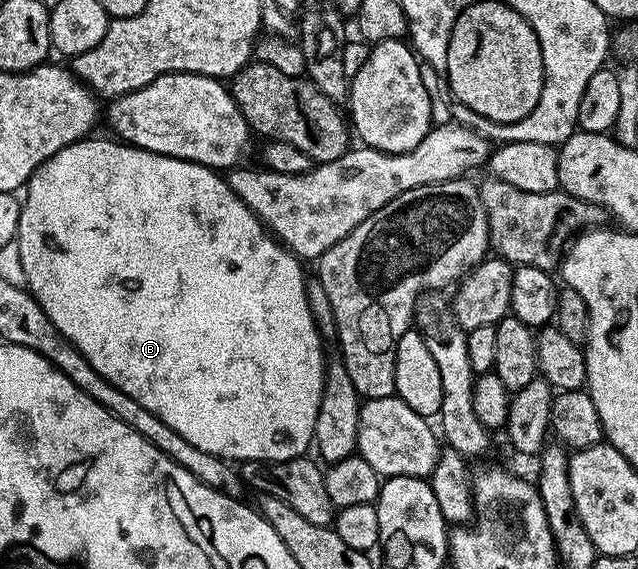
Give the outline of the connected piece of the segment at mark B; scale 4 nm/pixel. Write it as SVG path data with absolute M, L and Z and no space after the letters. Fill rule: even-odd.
M87 137L80 140L79 143L61 147L47 163L41 163L34 170L33 177L30 178L30 182L24 188L26 199L24 195L24 198L21 200L22 212L20 213L20 221L18 222L16 248L18 247L18 259L22 262L22 275L26 278L24 280L26 290L33 295L34 300L40 305L40 309L44 309L48 321L52 321L52 325L56 325L58 332L89 361L92 369L96 369L96 373L100 373L109 383L116 385L116 389L128 393L128 397L132 397L132 401L140 401L140 405L144 405L144 409L148 409L148 413L160 417L160 421L164 421L164 425L168 425L168 429L176 429L176 433L180 433L180 437L184 437L184 441L192 441L192 445L196 445L196 449L204 449L204 453L212 453L216 457L227 461L235 461L234 459L238 459L237 461L260 459L268 463L275 463L276 461L303 458L309 452L306 450L311 450L314 442L316 417L320 413L320 397L324 393L326 367L324 366L324 362L322 363L321 353L314 348L318 343L318 339L320 340L320 332L314 326L314 318L310 316L310 306L306 300L306 284L308 279L307 276L302 276L303 264L300 262L298 256L283 246L267 230L262 220L233 192L227 180L221 174L215 173L211 168L202 167L198 163L189 163L183 159L173 159L167 155L157 155L139 147L131 147L128 143L115 141L113 138L110 138L111 140L94 138Z

